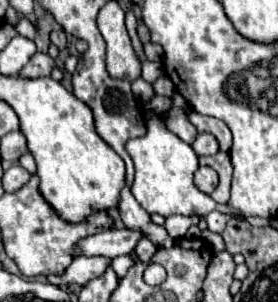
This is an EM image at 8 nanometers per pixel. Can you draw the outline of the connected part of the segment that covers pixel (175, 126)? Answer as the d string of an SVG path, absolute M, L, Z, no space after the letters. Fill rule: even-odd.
M176 92L174 102L172 102L172 110L170 110L168 116L162 118L162 124L164 124L166 130L174 132L178 138L182 138L184 142L192 144L194 136L196 136L196 130L194 130L194 126L190 124L188 116L184 112L184 104L186 104L186 98L180 92Z

